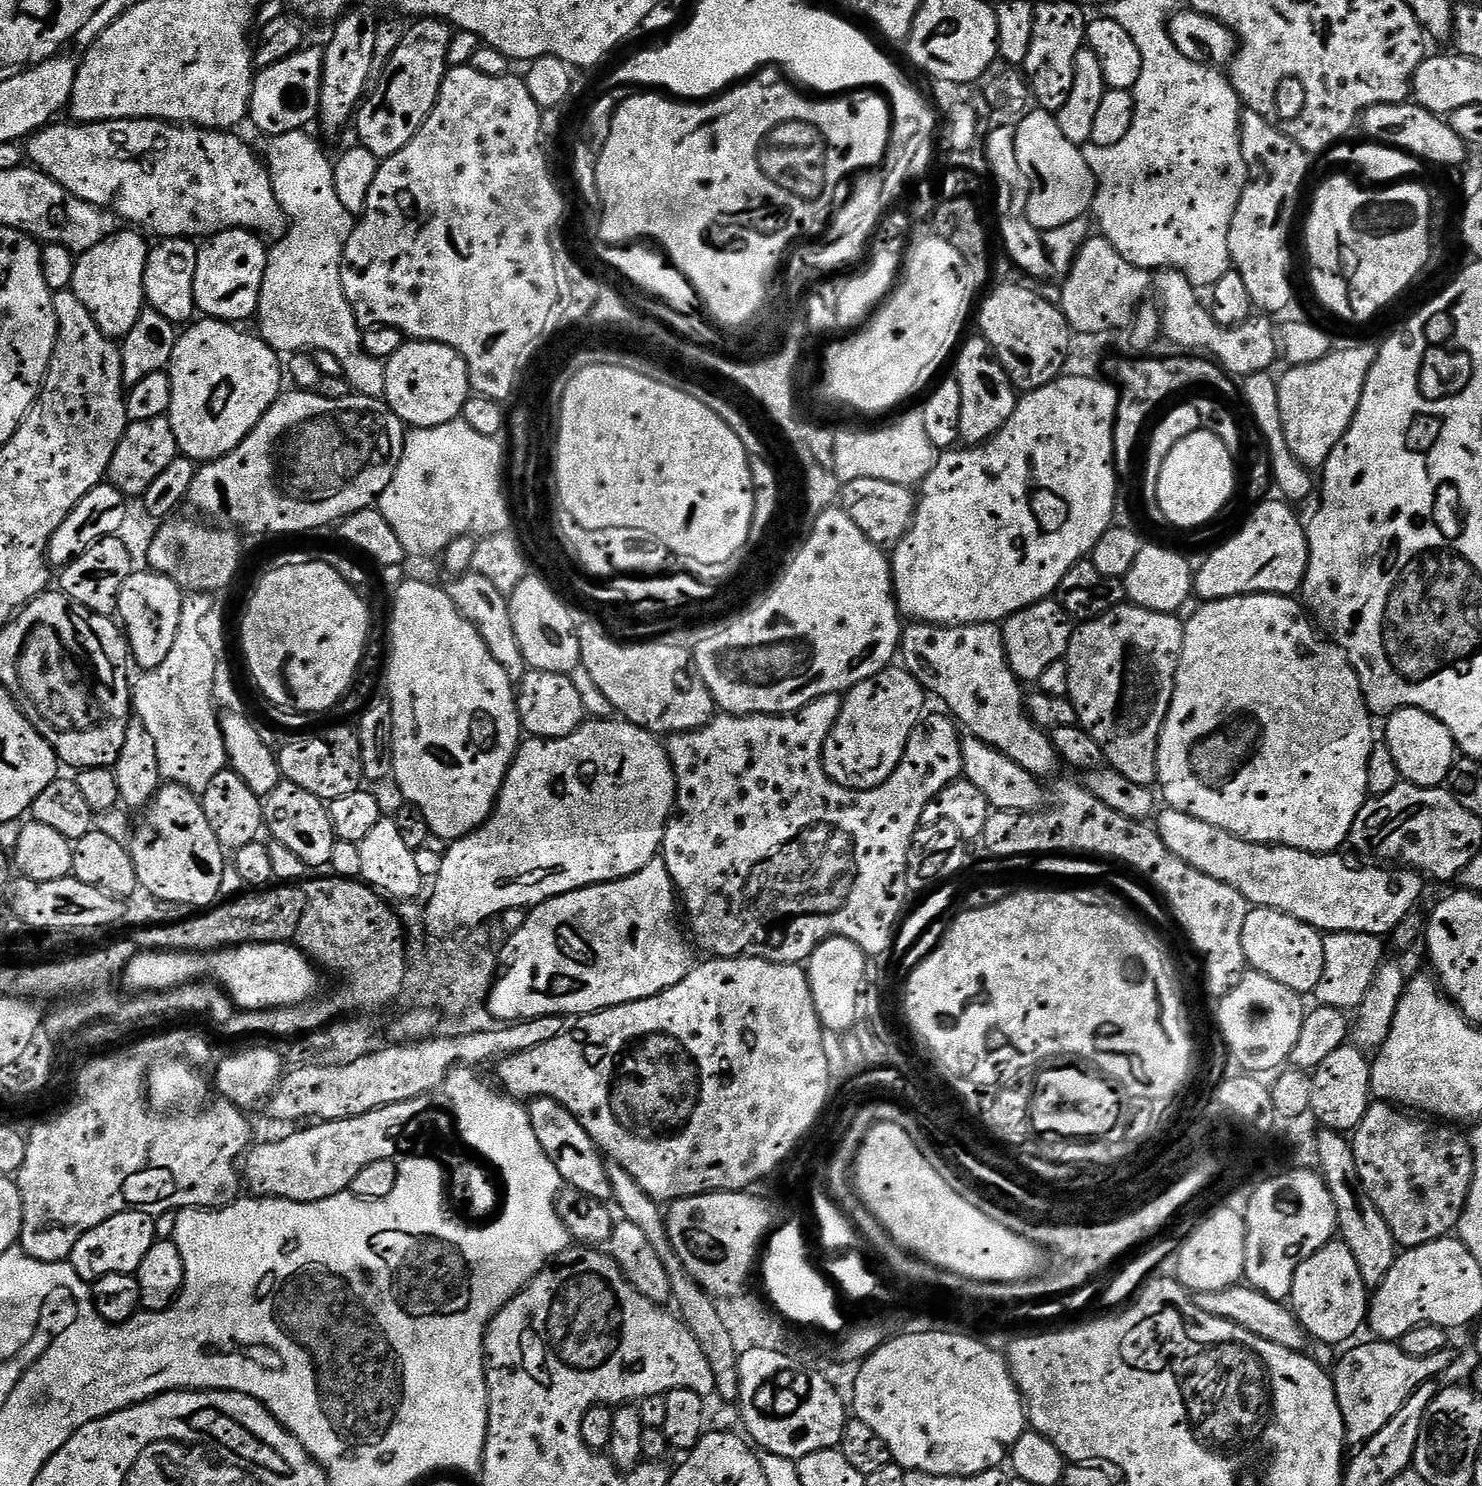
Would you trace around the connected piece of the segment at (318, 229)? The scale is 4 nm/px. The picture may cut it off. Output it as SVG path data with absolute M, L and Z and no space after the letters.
M301 130L290 134L278 134L267 141L266 167L270 174L270 182L274 186L274 194L282 210L288 216L290 227L281 240L275 241L268 248L268 261L260 291L258 335L277 354L303 353L305 350L311 350L313 353L329 351L342 364L343 377L353 393L358 396L370 396L374 392L372 368L379 369L382 362L364 349L364 332L360 323L356 321L356 315L342 286L344 247L352 233L354 217L350 210L346 210L346 206L342 206L342 201L338 199L338 190L334 190L333 161L330 156L328 160L323 146L310 133L311 131Z

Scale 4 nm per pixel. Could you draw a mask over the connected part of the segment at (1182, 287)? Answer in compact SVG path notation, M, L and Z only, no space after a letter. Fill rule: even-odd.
M1160 270L1155 273L1156 288L1160 291L1162 309L1162 336L1166 341L1177 344L1180 350L1199 350L1215 360L1225 372L1236 378L1269 371L1281 351L1278 328L1271 324L1264 314L1253 315L1252 319L1237 328L1223 328L1212 317L1207 307L1200 305L1201 293L1192 281L1180 272ZM1200 295L1200 296L1199 296ZM1164 307L1164 308L1163 308ZM1201 348L1201 349L1200 349Z

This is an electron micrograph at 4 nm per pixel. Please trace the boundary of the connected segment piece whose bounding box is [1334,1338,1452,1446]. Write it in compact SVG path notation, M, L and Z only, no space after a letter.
M1379 1338L1369 1341L1369 1344L1353 1343L1347 1349L1349 1352L1334 1364L1336 1397L1342 1410L1346 1440L1352 1446L1365 1444L1370 1437L1378 1434L1378 1430L1382 1430L1382 1426L1386 1426L1386 1422L1390 1422L1390 1418L1406 1406L1406 1398L1410 1398L1418 1386L1435 1381L1435 1376L1442 1375L1452 1364L1451 1351L1448 1350L1418 1358L1406 1354L1399 1343Z

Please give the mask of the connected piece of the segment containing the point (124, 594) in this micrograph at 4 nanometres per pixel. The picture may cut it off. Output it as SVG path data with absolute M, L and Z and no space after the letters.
M133 570L130 578L122 582L116 611L122 631L128 638L128 650L135 667L137 664L140 670L147 670L154 666L162 666L166 654L170 654L174 647L174 638L178 635L186 596L170 578L151 570L143 571Z

